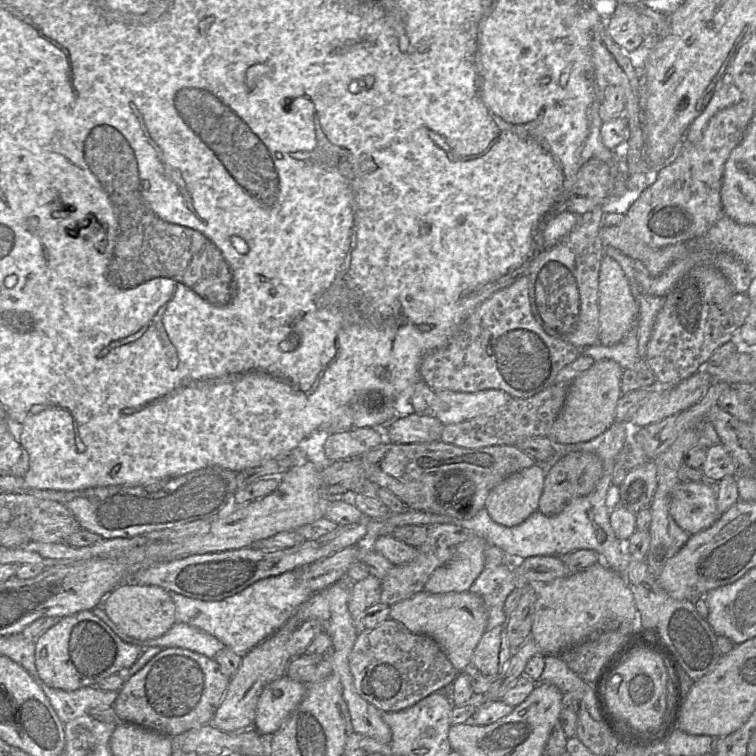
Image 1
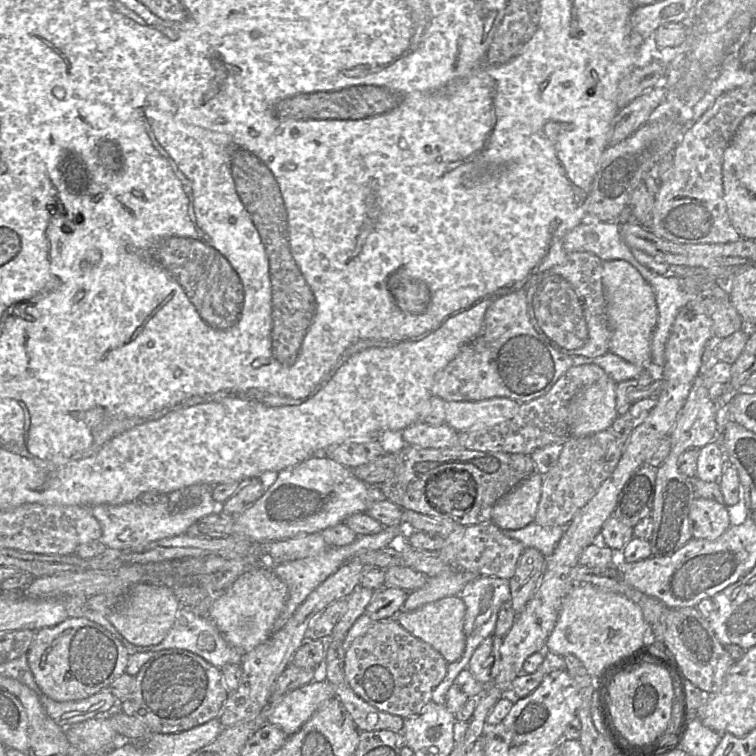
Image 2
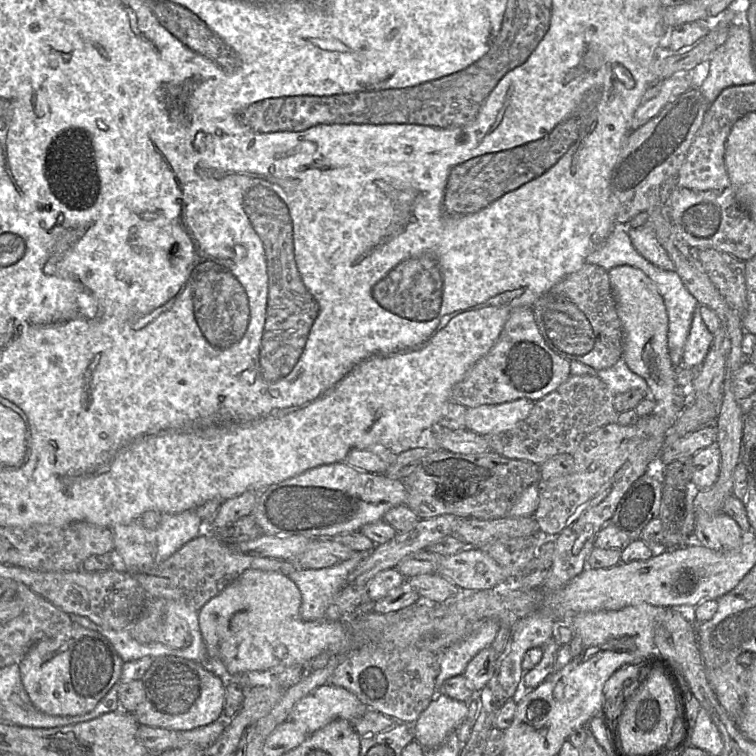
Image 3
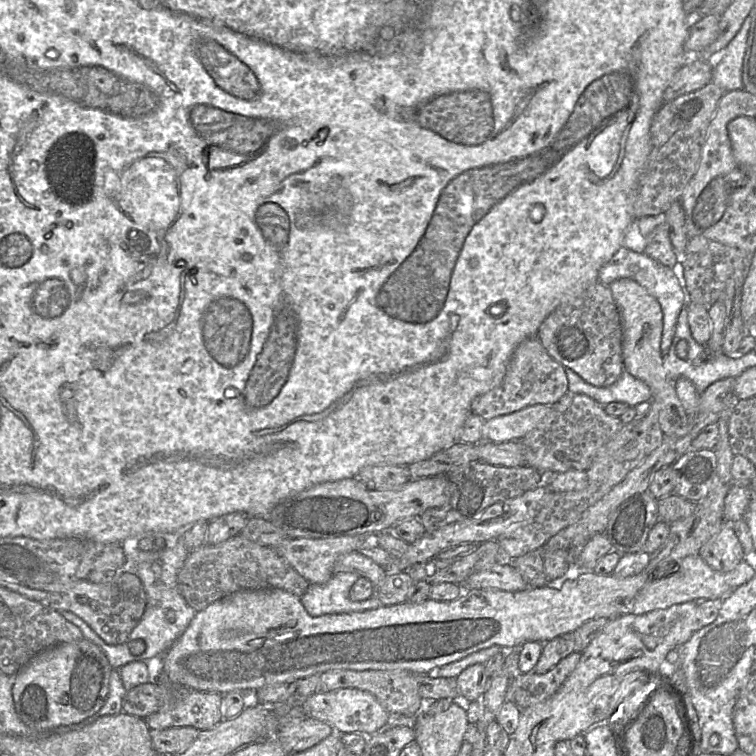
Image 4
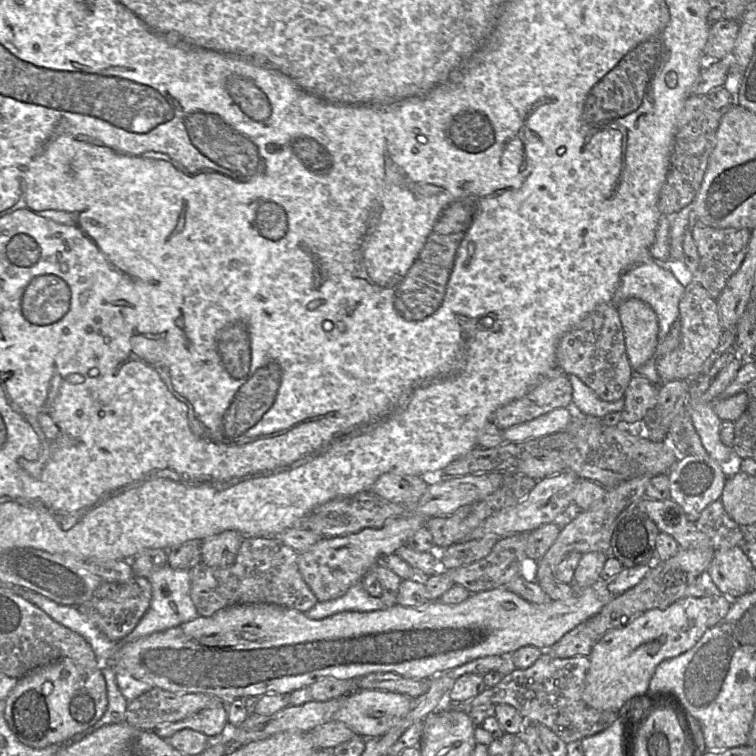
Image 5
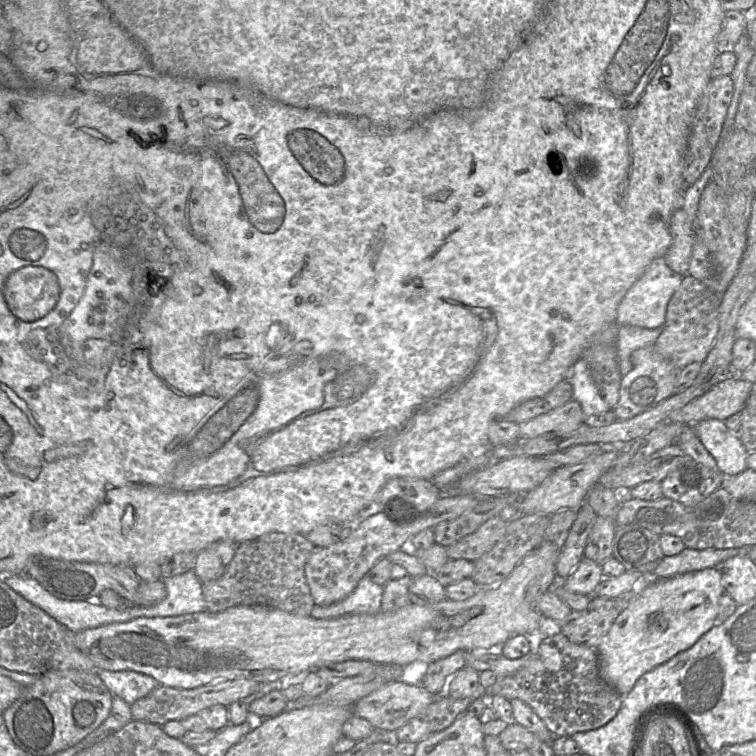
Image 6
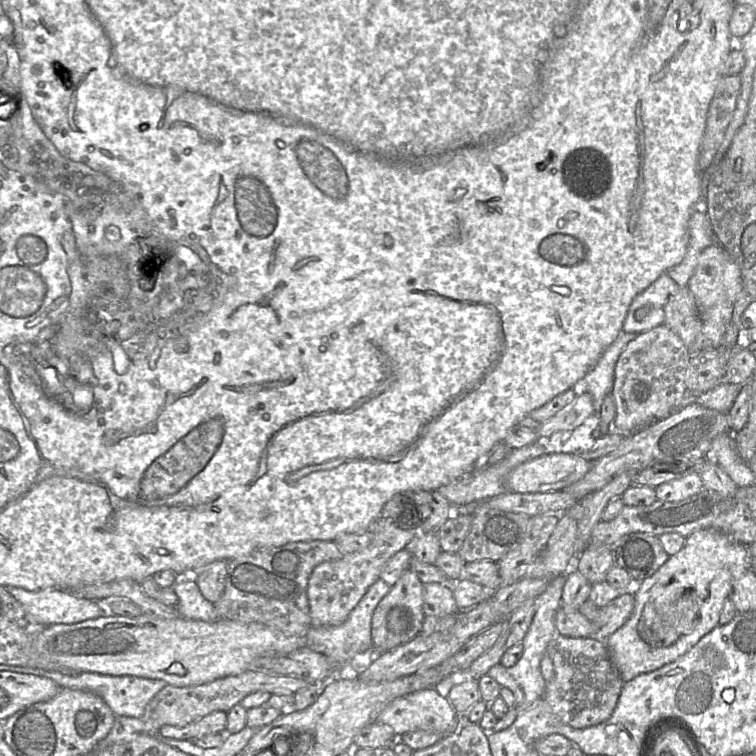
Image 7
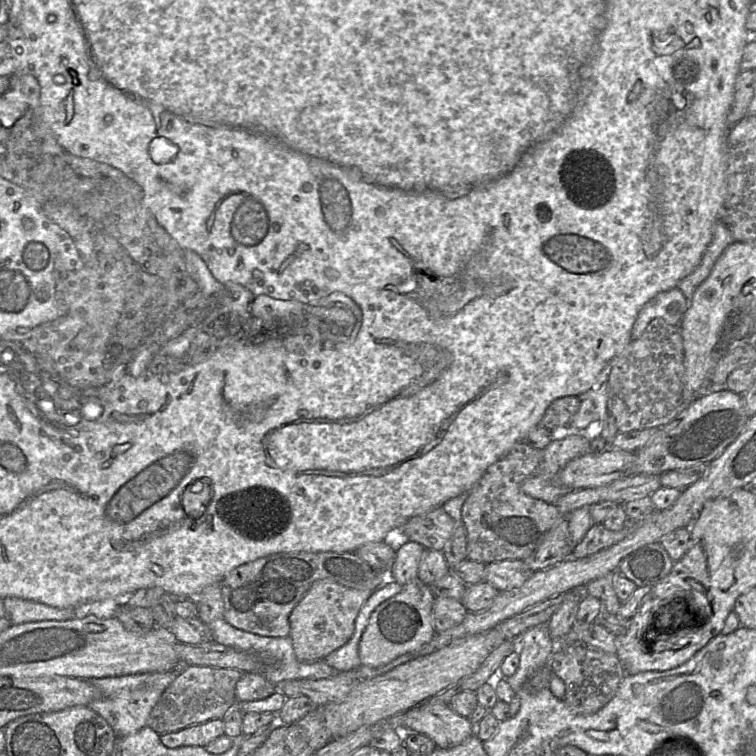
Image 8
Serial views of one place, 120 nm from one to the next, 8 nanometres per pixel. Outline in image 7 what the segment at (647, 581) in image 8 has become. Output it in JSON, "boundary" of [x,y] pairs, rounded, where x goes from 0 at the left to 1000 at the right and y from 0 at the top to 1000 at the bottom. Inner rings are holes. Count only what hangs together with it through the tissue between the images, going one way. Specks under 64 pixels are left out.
{"boundary":[[[851,704],[828,706],[807,724],[812,747],[825,753],[839,770],[862,763],[886,737],[870,710]]]}

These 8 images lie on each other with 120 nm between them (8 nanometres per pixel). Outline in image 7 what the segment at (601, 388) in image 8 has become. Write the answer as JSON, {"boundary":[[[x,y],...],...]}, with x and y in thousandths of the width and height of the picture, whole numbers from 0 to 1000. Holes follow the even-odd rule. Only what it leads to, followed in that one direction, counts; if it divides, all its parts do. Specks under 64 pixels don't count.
{"boundary":[[[772,519],[733,550],[716,558],[706,569],[713,579],[725,579],[737,570],[759,569],[782,549],[786,549],[783,524],[778,519]]]}

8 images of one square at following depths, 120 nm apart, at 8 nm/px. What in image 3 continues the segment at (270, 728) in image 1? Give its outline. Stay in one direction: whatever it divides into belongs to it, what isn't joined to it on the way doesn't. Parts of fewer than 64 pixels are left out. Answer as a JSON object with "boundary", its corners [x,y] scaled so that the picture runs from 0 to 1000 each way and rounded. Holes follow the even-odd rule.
{"boundary":[[[433,902],[396,926],[382,952],[401,959],[409,970],[414,970],[446,951],[464,956],[487,938],[460,913]]]}

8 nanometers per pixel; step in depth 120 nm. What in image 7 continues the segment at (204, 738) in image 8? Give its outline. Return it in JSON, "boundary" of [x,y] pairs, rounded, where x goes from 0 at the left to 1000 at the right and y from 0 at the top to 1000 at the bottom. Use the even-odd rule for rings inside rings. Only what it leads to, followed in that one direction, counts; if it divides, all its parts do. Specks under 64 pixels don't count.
{"boundary":[[[283,940],[243,960],[217,959],[209,970],[218,976],[253,979],[276,971],[298,970],[299,942]]]}

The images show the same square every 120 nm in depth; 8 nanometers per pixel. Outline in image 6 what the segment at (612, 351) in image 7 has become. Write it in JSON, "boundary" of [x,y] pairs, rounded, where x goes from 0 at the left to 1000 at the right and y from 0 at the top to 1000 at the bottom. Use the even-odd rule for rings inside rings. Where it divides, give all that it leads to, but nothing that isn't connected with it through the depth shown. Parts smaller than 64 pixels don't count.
{"boundary":[[[821,430],[819,433],[815,460],[823,497],[836,488],[835,468],[845,460],[865,458],[876,438],[877,431],[868,435],[835,430]],[[767,472],[755,484],[755,496],[758,528],[767,534],[774,549],[792,549],[808,542],[798,529],[771,474]]]}

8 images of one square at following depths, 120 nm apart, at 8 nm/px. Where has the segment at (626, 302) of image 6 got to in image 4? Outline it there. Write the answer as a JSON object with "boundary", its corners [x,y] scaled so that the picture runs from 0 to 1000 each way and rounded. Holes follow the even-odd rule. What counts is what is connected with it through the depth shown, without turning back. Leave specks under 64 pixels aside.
{"boundary":[[[825,324],[813,335],[807,345],[795,353],[791,361],[792,372],[803,378],[820,368],[831,368],[841,372],[872,399],[877,414],[874,467],[878,471],[888,459],[898,415],[902,407],[909,403],[911,392],[906,390],[897,368],[888,354],[873,349],[852,335],[839,333]]]}

